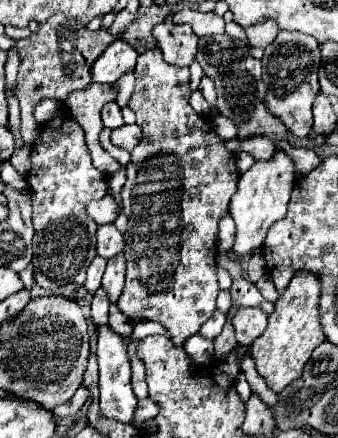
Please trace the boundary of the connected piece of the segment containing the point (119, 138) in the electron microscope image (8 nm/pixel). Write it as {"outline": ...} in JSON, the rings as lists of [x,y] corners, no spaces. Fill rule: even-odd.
{"outline":[[[138,124],[132,126],[122,126],[118,130],[112,130],[112,144],[122,148],[122,150],[132,150],[138,142],[142,140],[142,130]]]}

